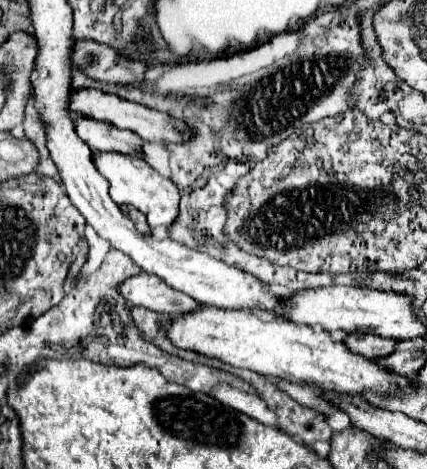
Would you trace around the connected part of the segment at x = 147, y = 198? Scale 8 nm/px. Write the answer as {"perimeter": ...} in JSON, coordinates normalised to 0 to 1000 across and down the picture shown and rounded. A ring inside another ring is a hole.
{"perimeter":[[[232,324],[218,328],[218,350],[237,375],[260,388],[260,422],[269,435],[307,435],[344,461],[349,482],[396,482],[415,465],[419,448],[419,405],[396,384],[363,367],[340,341],[311,337],[279,324]]]}

